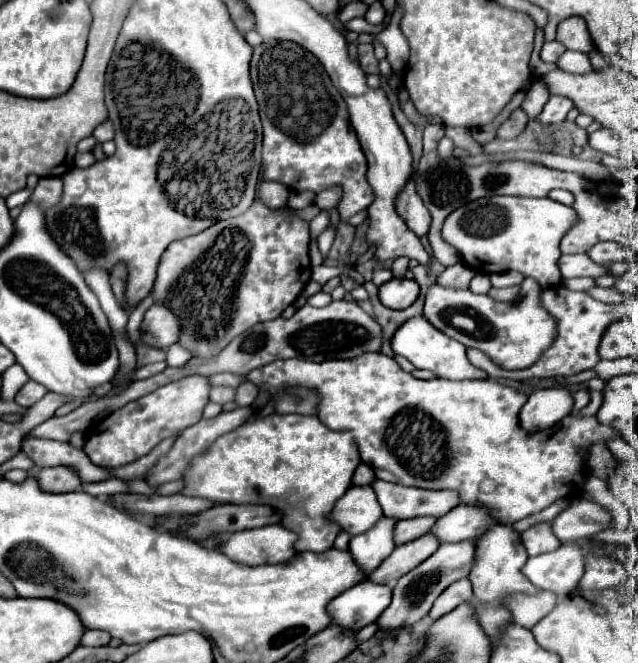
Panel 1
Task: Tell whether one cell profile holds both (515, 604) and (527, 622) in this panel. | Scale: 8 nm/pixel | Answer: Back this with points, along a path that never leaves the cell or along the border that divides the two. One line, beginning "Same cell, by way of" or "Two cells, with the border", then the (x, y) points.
Same cell, by way of (524, 613)

